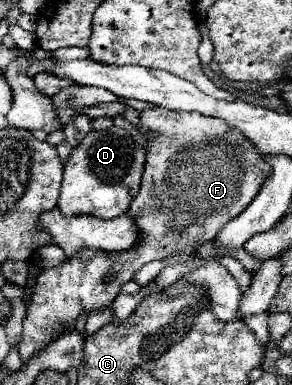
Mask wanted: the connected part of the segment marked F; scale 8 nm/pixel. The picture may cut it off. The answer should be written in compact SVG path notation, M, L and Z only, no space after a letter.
M152 105L150 109L140 111L140 125L136 129L140 133L152 133L152 137L146 141L146 165L142 185L128 209L128 215L132 215L136 219L136 225L140 227L140 245L116 253L84 247L76 255L68 257L64 263L42 269L26 311L24 333L18 345L20 357L32 357L32 353L50 343L44 341L44 329L52 329L52 325L60 325L60 321L76 321L82 311L94 311L110 305L120 293L120 285L130 281L142 265L156 259L196 253L200 245L212 241L228 221L232 221L252 203L264 181L272 175L272 167L268 167L266 155L260 155L254 143L250 143L238 129L232 129L220 119Z

